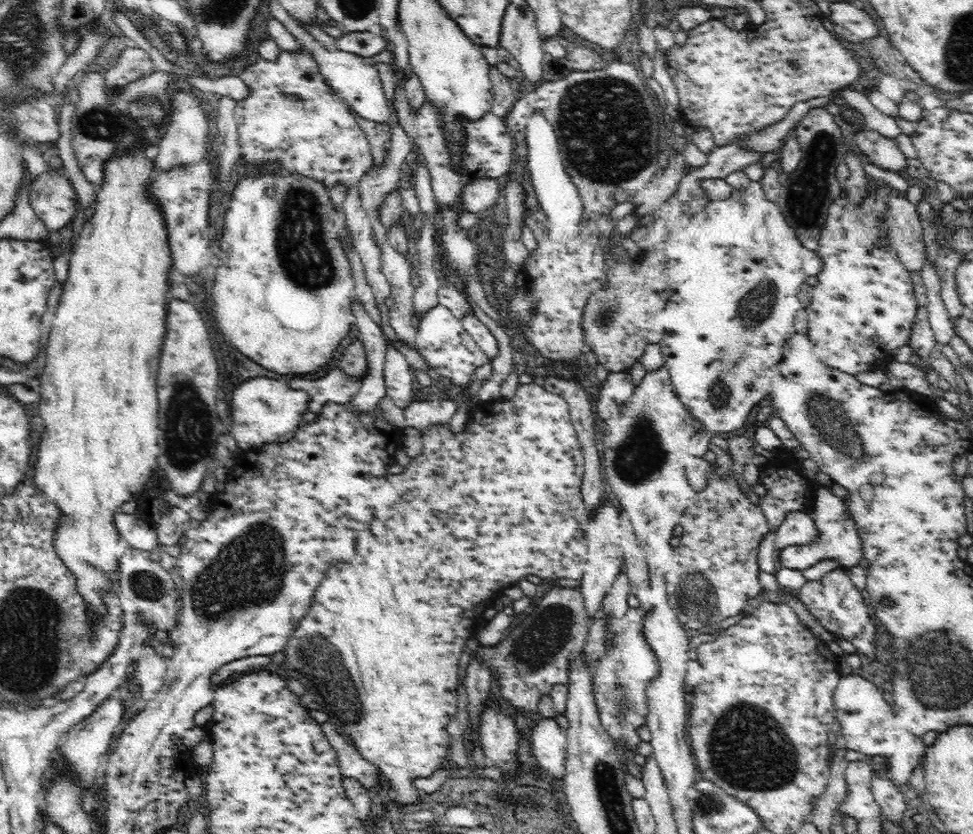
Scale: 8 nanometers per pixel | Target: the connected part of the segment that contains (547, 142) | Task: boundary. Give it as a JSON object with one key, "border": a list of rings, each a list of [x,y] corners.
{"border":[[[534,111],[528,118],[525,126],[526,150],[522,152],[526,158],[529,181],[531,182],[535,196],[538,196],[538,205],[550,220],[554,222],[580,222],[582,218],[582,200],[578,196],[576,185],[566,174],[566,168],[560,158],[558,140],[553,126],[546,120],[542,113]]]}

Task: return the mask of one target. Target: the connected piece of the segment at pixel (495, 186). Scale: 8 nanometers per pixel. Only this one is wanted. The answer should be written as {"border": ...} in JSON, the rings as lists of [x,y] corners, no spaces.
{"border":[[[486,177],[468,185],[464,196],[464,209],[468,213],[487,212],[500,198],[500,183],[494,177]]]}

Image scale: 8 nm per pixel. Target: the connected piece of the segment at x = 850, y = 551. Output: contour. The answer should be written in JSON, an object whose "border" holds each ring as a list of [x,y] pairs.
{"border":[[[824,486],[814,491],[815,495],[810,497],[807,510],[819,532],[819,537],[811,545],[792,545],[782,548],[779,553],[780,565],[801,571],[824,560],[834,560],[846,570],[857,566],[861,557],[861,540],[857,531],[854,530],[853,519],[846,513],[843,499],[831,493]]]}

